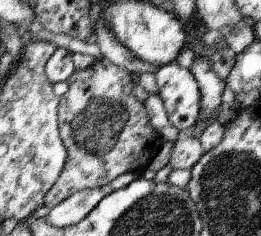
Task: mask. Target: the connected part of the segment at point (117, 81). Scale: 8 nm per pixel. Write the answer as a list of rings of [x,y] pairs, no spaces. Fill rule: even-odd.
[[[96,60],[66,80],[68,90],[58,104],[58,128],[68,156],[62,174],[44,196],[44,206],[52,210],[76,192],[100,188],[128,172],[140,174],[158,154],[164,140],[150,128],[144,106],[132,96],[134,82],[128,70],[110,60]]]

